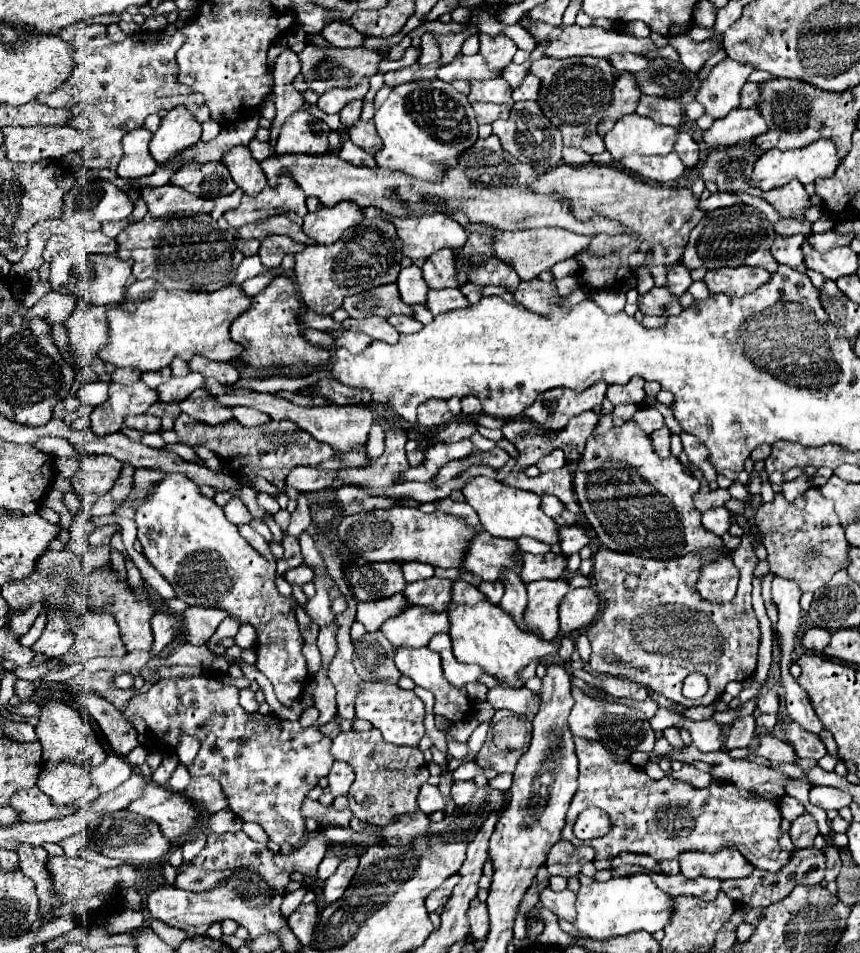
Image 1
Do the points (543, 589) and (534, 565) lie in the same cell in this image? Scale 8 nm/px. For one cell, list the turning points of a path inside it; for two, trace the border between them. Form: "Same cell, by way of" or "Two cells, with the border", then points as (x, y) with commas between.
Two cells, with the border (526, 585), (529, 584), (529, 582), (534, 582), (538, 579), (560, 578), (562, 576), (563, 570), (566, 569)

